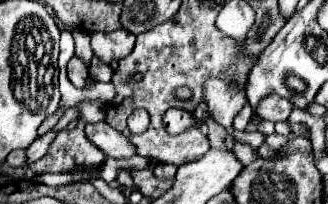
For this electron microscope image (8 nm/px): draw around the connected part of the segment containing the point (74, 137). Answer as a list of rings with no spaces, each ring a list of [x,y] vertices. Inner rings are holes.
[[[80,120],[76,124],[76,128],[72,132],[60,132],[60,136],[56,136],[56,140],[52,142],[52,148],[48,150],[48,154],[44,158],[40,158],[36,164],[32,164],[32,172],[28,174],[28,178],[32,174],[44,174],[44,172],[64,172],[64,170],[72,170],[76,164],[86,164],[86,166],[98,166],[104,162],[106,154],[100,148],[94,148],[94,144],[86,138],[84,134],[84,122]]]

